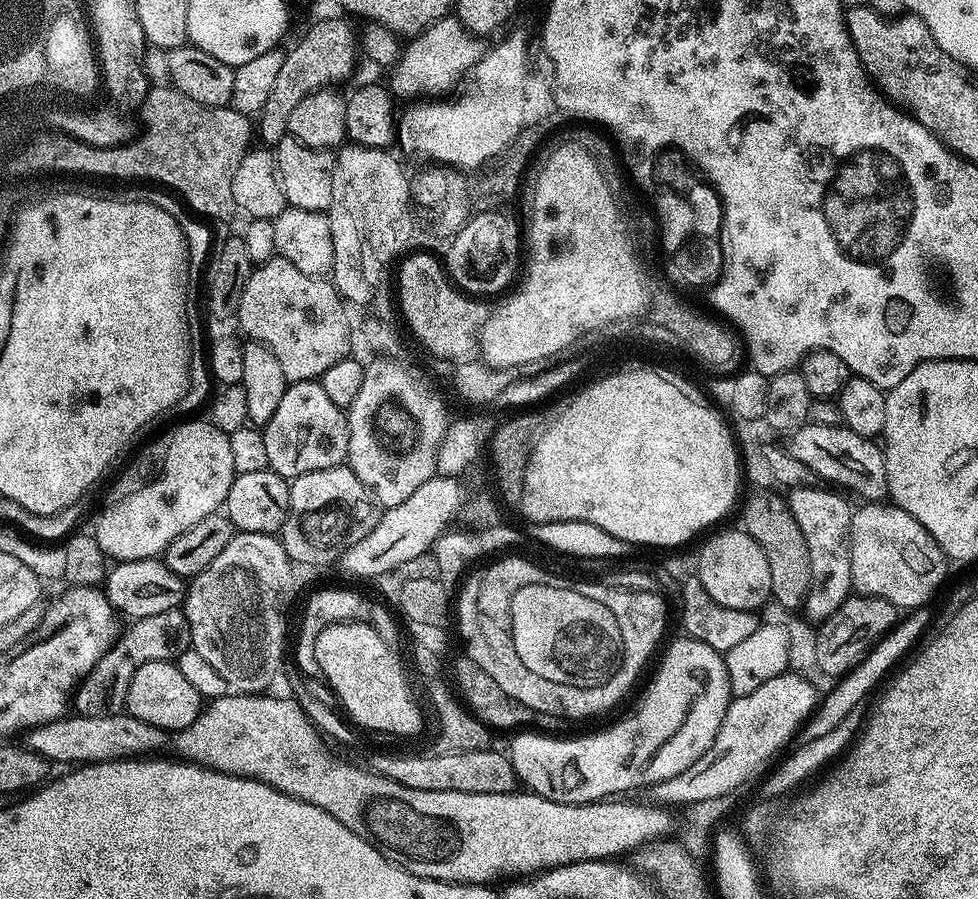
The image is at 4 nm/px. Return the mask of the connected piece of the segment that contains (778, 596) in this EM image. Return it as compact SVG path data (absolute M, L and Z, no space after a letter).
M783 495L754 497L744 508L742 528L751 534L758 546L762 546L762 554L766 554L766 562L770 562L771 599L777 600L784 608L799 609L812 587L812 559L787 499Z

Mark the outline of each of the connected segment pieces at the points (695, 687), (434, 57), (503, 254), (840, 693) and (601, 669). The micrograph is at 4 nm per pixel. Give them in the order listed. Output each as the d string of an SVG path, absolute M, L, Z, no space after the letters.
M683 639L674 641L665 650L664 657L660 660L660 669L657 670L640 709L633 716L610 725L605 732L596 732L593 736L576 736L573 740L557 738L552 734L537 734L532 730L513 735L516 737L513 738L512 745L506 748L506 753L512 760L517 781L554 802L595 804L597 800L619 797L624 794L620 792L628 792L631 788L647 789L658 782L666 782L666 778L674 778L674 774L682 774L682 770L694 766L694 762L698 762L698 758L702 758L702 754L710 750L718 734L718 726L722 726L728 704L734 697L723 655L706 646L706 642Z
M449 14L436 20L403 47L399 59L390 70L392 76L388 81L389 89L393 95L409 100L428 98L424 96L441 97L438 95L450 91L471 73L487 49L487 43L478 34L465 27L454 14Z
M507 211L476 215L447 245L444 268L452 282L470 296L482 297L502 291L514 278L522 258L522 230Z
M925 606L911 611L907 615L909 617L905 621L903 619L900 623L897 623L896 627L885 635L883 639L881 639L879 643L877 643L875 647L871 649L868 655L861 660L859 666L852 669L847 676L843 677L837 683L839 685L832 689L825 699L824 697L821 699L821 702L817 705L817 708L813 711L812 716L810 716L797 731L794 737L796 746L804 745L807 742L811 742L811 740L815 740L831 732L831 730L834 729L835 726L837 726L849 712L851 712L852 708L859 706L864 702L863 699L869 694L870 690L885 676L886 672L901 658L902 654L923 634L932 618L932 614L929 610L930 608Z
M522 586L522 590L512 596L510 618L512 641L523 665L541 678L550 678L550 682L566 682L566 686L589 688L605 684L615 674L620 663L623 635L612 610L601 603L593 603L593 600L585 599L585 595L569 594L567 590L554 587Z

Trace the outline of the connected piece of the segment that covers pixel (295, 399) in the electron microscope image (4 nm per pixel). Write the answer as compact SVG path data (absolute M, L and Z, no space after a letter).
M315 380L289 383L282 394L282 402L278 402L278 410L274 410L274 418L270 418L270 422L263 425L262 431L266 438L268 468L285 478L310 474L314 470L341 467L348 455L348 417L345 409L334 406L326 390Z

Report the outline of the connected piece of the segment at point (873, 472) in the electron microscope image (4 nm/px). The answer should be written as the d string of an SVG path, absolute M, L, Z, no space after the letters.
M809 422L797 428L787 440L786 450L789 454L798 458L798 462L806 462L806 466L810 466L810 470L814 470L821 481L829 480L829 485L840 490L849 488L857 492L861 496L859 499L864 502L880 502L888 496L884 450L875 439L854 434L854 430L839 424Z

